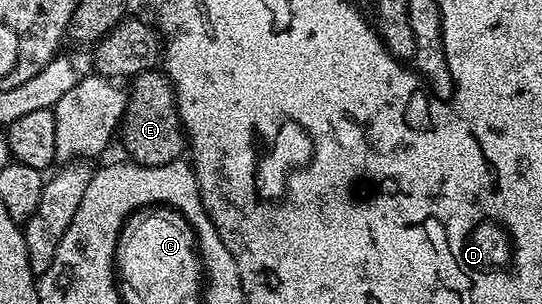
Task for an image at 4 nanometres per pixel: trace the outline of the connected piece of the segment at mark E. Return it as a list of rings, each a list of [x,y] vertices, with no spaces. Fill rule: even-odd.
[[[156,68],[151,71],[141,72],[139,75],[132,79],[130,84],[133,85],[128,85],[127,88],[127,103],[125,105],[125,119],[123,121],[123,132],[125,128],[125,152],[127,155],[129,155],[126,157],[128,157],[132,163],[142,164],[143,166],[163,166],[164,164],[170,164],[171,162],[182,159],[182,157],[184,157],[187,152],[187,137],[184,128],[181,127],[181,119],[177,113],[177,98],[175,95],[175,89],[172,85],[172,80],[170,80],[164,71]]]

